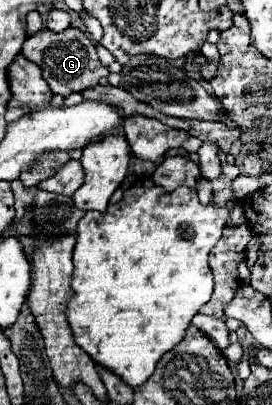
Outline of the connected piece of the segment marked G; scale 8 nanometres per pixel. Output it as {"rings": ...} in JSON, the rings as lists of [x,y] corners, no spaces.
{"rings":[[[43,28],[25,40],[21,54],[41,68],[43,78],[47,80],[53,94],[69,96],[71,92],[81,92],[85,88],[97,86],[101,78],[109,76],[109,68],[99,62],[97,46],[79,28],[67,28],[63,32]]]}

